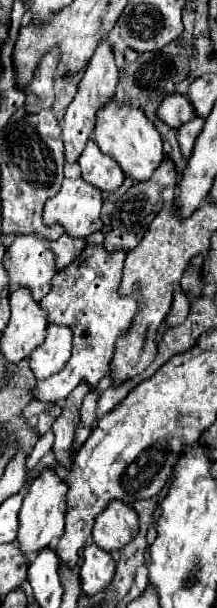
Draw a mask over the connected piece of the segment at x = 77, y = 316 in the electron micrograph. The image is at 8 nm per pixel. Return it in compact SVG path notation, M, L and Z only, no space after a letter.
M86 245L84 251L52 281L52 291L40 301L48 311L48 321L56 325L66 325L74 331L74 349L68 365L46 381L38 381L34 393L36 399L62 403L82 379L94 389L100 379L110 375L110 361L114 357L116 341L132 327L138 313L138 301L134 295L120 295L118 287L122 281L122 265L128 251L118 249L116 253L106 253L104 245Z

